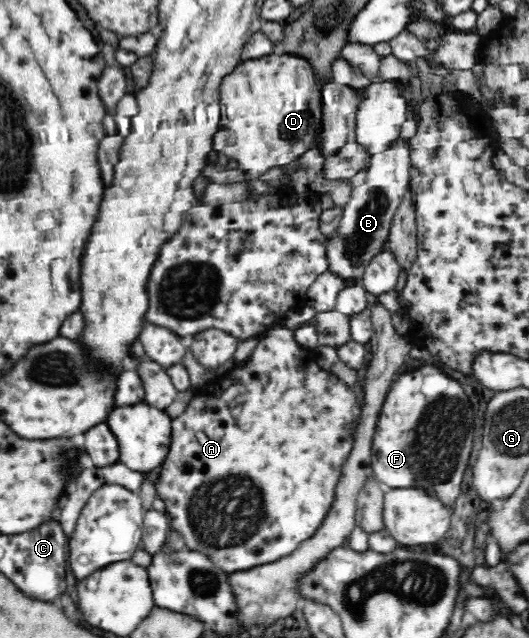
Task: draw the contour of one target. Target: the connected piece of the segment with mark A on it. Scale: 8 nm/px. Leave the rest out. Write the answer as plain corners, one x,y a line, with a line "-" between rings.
281,326
270,327
247,360
227,375
216,376
212,381
201,386
184,413
171,422
172,445
155,478
159,506
169,519
171,532
178,532
184,538
185,548
190,552
203,554
224,573
250,570
250,568
256,568
258,564
270,564
285,556
290,556
299,544
316,534
333,506
342,466
346,458
350,456
357,438
362,404
360,392
348,387
334,374
327,373
318,364
316,357
314,350
307,349
296,341
291,330

